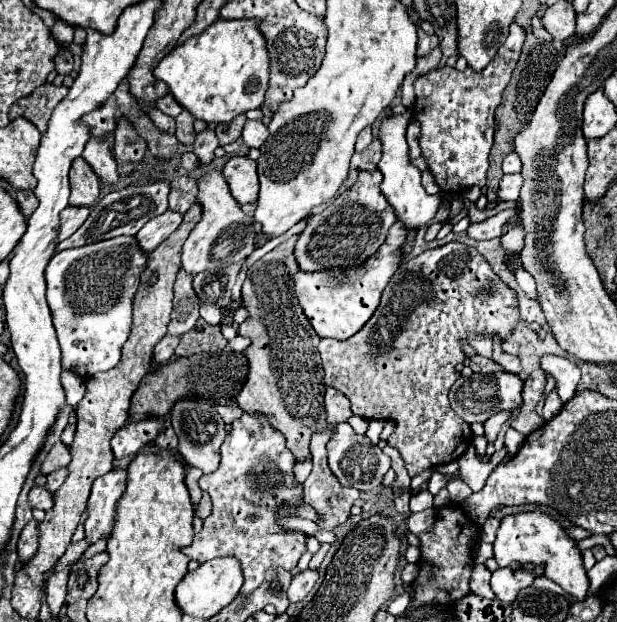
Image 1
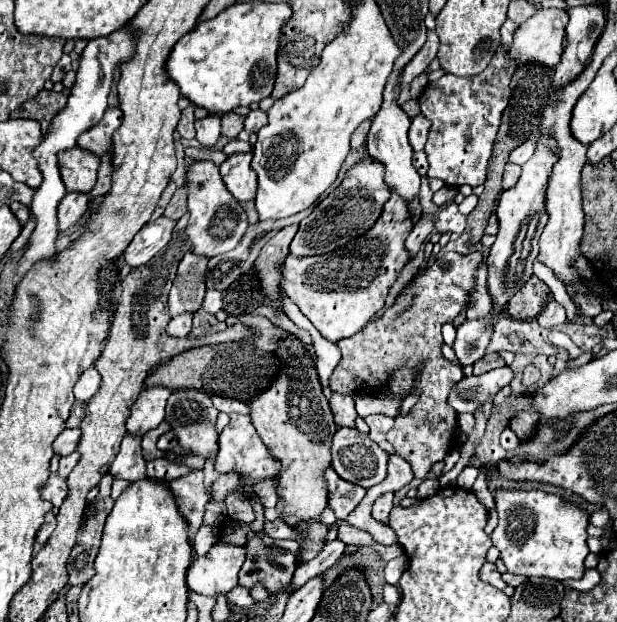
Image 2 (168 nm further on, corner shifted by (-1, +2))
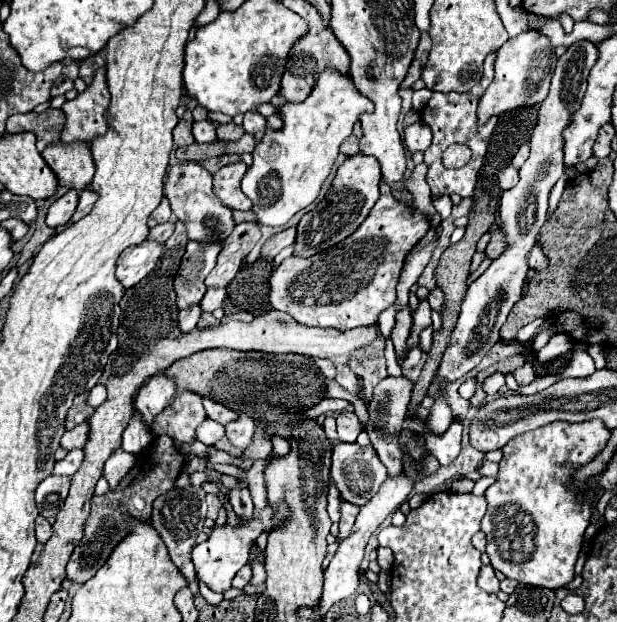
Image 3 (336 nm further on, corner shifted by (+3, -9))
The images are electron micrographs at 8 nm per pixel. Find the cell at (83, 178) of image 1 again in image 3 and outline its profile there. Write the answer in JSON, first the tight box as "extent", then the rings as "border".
{"extent":[41,144,95,190],"border":[[[51,144],[41,156],[49,164],[49,168],[57,174],[59,186],[67,186],[71,190],[85,190],[95,174],[93,156],[89,144]]]}

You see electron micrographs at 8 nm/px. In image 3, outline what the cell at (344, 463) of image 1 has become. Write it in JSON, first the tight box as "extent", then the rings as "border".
{"extent":[331,442,387,506],"border":[[[339,442],[333,446],[333,464],[331,478],[345,502],[363,506],[387,480],[387,470],[383,468],[373,446],[345,444]]]}

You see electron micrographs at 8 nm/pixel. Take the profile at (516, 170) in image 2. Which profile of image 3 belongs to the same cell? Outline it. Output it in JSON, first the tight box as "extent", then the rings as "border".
{"extent":[499,166,519,190],"border":[[[505,166],[505,168],[499,172],[499,186],[501,186],[503,190],[513,188],[513,186],[517,184],[517,180],[519,180],[519,174],[517,174],[517,168],[513,168],[513,166]]]}

